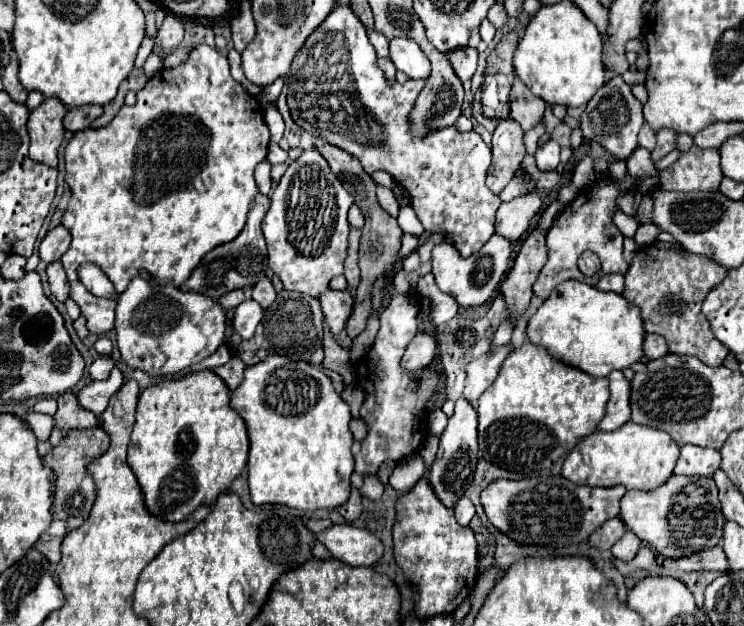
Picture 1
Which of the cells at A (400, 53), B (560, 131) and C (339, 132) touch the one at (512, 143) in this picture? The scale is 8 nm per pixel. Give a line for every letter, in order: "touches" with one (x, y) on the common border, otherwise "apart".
A: apart
B: apart
C: touches (487, 174)

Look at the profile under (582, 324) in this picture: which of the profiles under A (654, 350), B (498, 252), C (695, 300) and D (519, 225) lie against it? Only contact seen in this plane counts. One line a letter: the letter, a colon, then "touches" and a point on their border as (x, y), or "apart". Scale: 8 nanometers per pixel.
A: touches (643, 345)
B: apart
C: touches (638, 308)
D: apart

